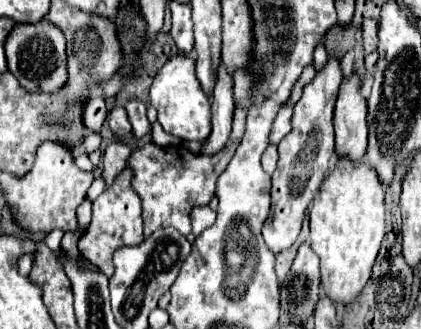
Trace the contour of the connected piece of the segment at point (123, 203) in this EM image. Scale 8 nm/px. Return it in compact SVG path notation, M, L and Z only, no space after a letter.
M124 169L116 181L112 183L112 187L108 187L94 203L92 203L92 223L86 229L86 233L80 237L78 241L78 249L80 253L92 261L106 277L114 275L114 263L112 263L112 255L116 249L120 247L128 247L128 245L138 245L144 235L142 235L142 209L140 209L140 199L134 195L134 191L128 187L128 179L132 175L128 175L128 169Z

